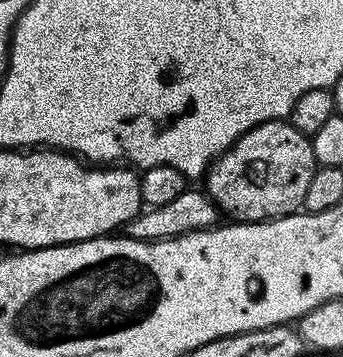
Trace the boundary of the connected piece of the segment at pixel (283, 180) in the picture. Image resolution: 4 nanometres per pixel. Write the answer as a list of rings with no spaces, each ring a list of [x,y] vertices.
[[[270,120],[249,130],[229,150],[212,160],[205,177],[205,191],[220,213],[229,215],[239,222],[275,220],[278,216],[298,213],[303,206],[309,181],[316,170],[315,155],[310,139],[301,135],[287,120]]]

